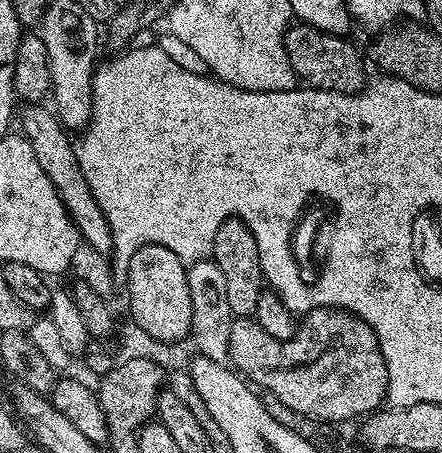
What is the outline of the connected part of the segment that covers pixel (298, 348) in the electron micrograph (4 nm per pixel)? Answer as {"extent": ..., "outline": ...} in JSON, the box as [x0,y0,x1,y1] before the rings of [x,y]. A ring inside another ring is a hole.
{"extent":[226,306,388,424],"outline":[[[321,306],[318,310],[310,311],[301,319],[294,337],[283,342],[268,336],[268,332],[264,332],[253,317],[234,318],[228,332],[226,356],[229,365],[259,391],[277,396],[288,404],[288,408],[292,408],[292,412],[300,412],[318,422],[342,424],[338,422],[369,416],[383,405],[388,392],[388,367],[384,364],[384,356],[372,328],[356,314],[332,306]]]}

